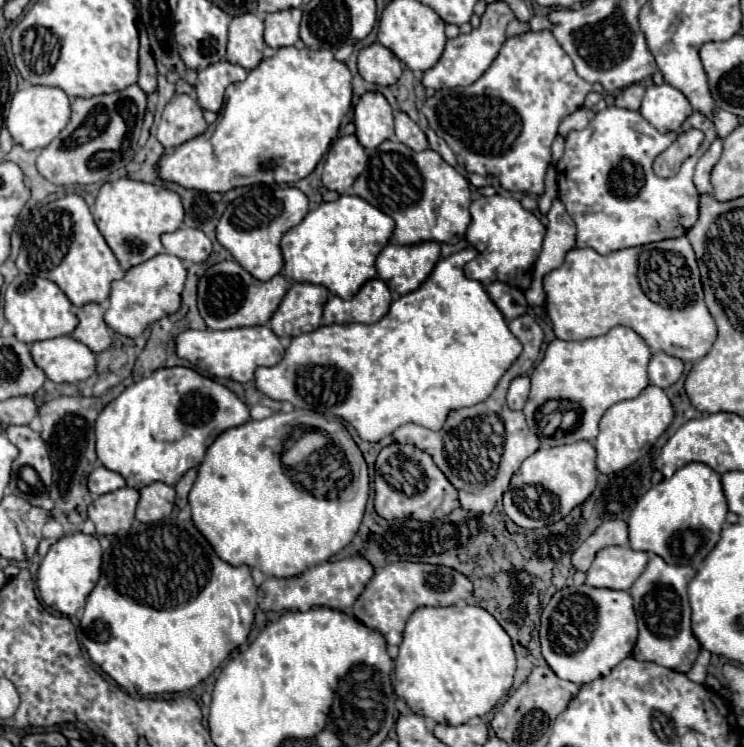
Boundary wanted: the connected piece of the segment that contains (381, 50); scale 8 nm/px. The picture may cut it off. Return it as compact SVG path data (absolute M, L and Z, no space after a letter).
M377 42L359 52L357 68L363 80L379 86L393 86L403 72L399 58Z

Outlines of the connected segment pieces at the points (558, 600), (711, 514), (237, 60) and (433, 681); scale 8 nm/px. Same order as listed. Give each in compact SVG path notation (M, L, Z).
M567 586L559 590L551 602L545 606L541 614L541 654L551 666L551 670L569 682L587 684L599 676L607 676L623 658L631 656L631 650L637 640L637 618L633 610L633 598L627 592L609 590L609 588L589 588L583 586Z
M691 462L677 470L669 480L661 480L649 488L629 514L629 546L641 552L653 552L667 564L693 566L719 542L721 528L727 516L727 500L721 488L721 478L709 466Z
M241 14L229 24L227 62L253 70L263 58L263 20L255 14Z
M479 606L417 608L407 620L399 656L395 658L395 694L403 698L413 712L433 718L441 724L459 726L475 716L487 714L511 688L515 674L515 652L509 634L501 624Z

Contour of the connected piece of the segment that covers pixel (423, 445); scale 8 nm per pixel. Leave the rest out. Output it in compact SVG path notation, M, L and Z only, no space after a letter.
M529 314L511 320L509 328L523 344L523 352L513 362L513 366L503 374L495 392L485 402L455 410L453 414L449 414L447 422L439 432L433 432L419 424L405 424L393 432L395 442L413 444L433 458L437 468L447 476L447 480L459 492L461 508L481 514L489 514L495 508L495 504L509 488L509 480L519 470L521 462L539 450L539 438L525 424L523 412L515 412L507 406L505 392L509 382L517 374L527 374L535 366L543 344L543 330Z

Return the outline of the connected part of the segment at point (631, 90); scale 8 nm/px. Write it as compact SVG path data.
M631 84L631 86L623 88L623 90L617 94L615 104L617 104L619 108L639 110L641 100L643 100L643 94L645 94L645 86L643 86L643 84Z

